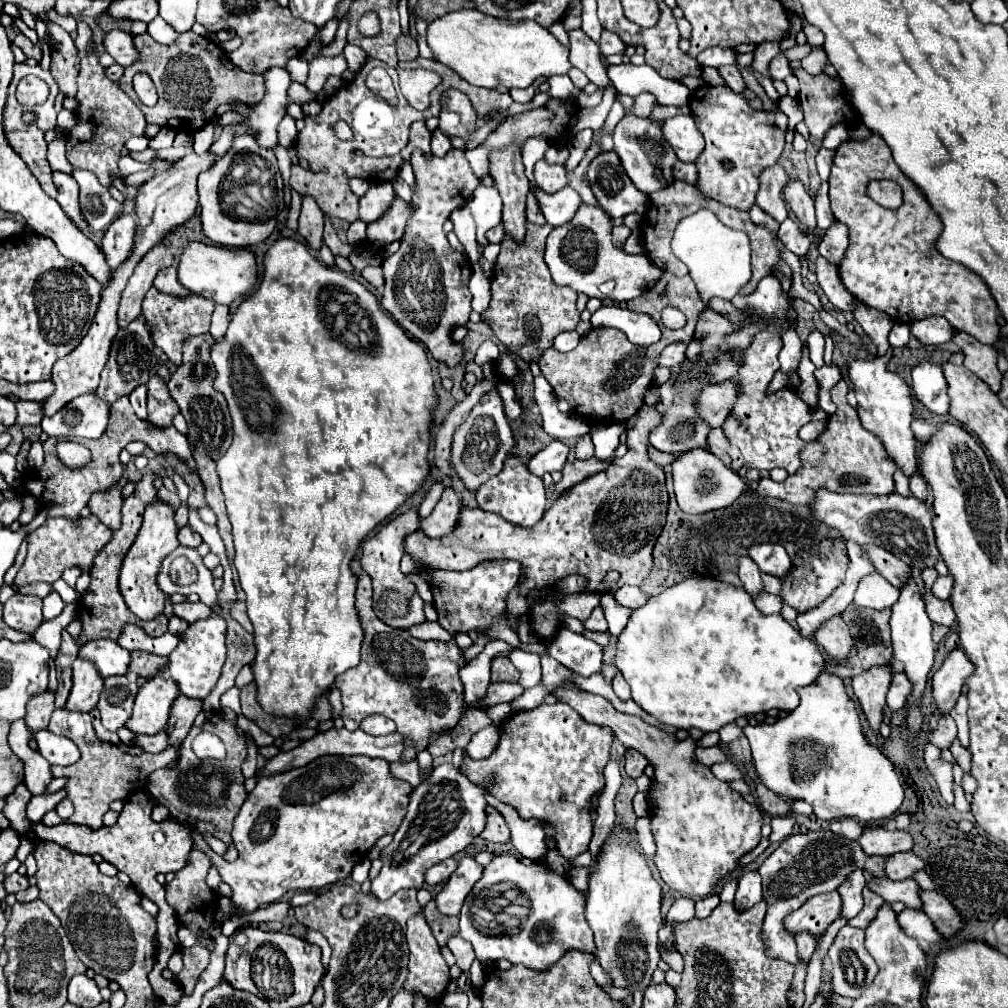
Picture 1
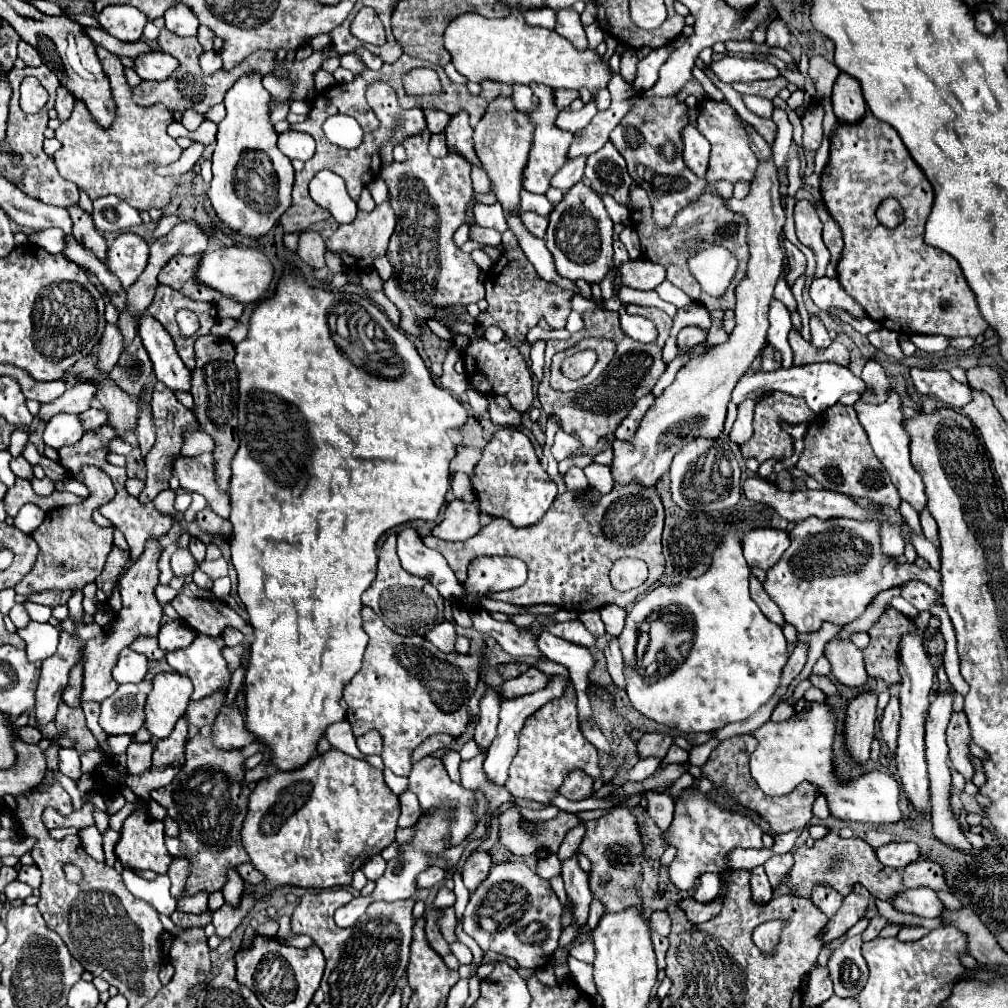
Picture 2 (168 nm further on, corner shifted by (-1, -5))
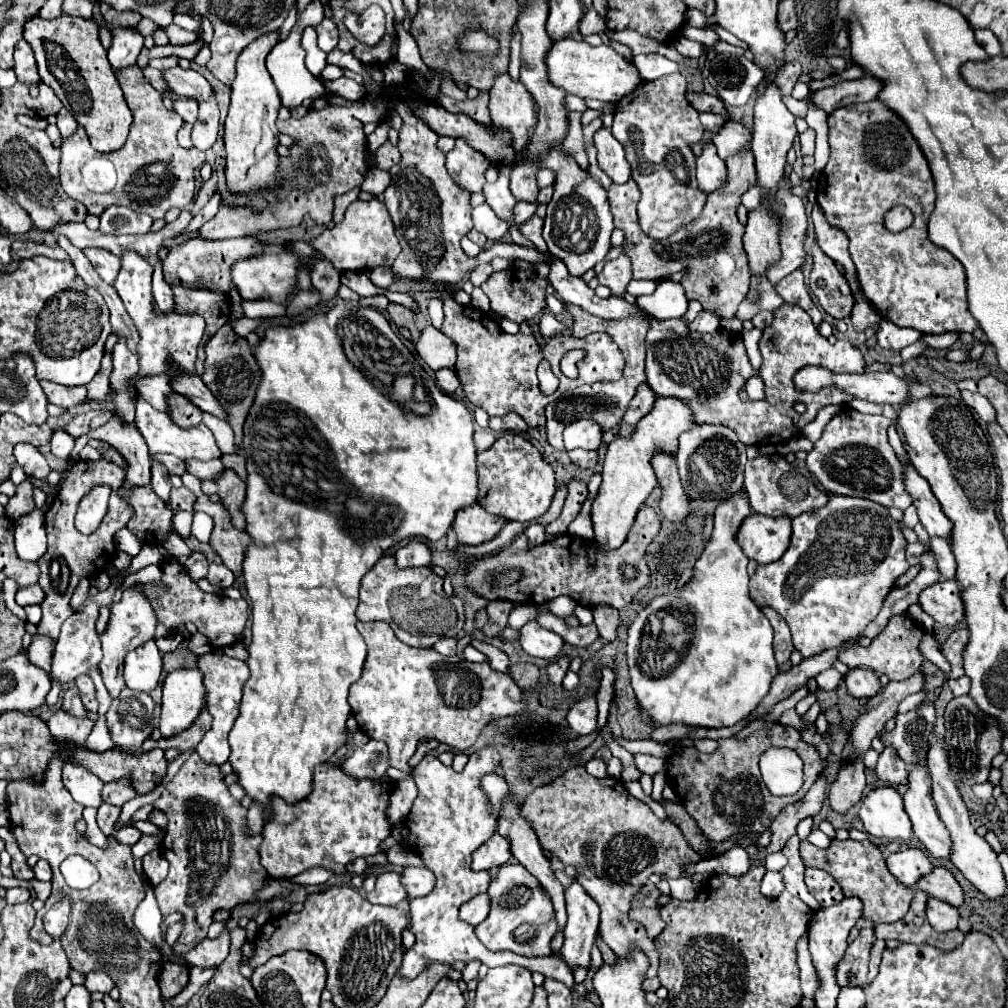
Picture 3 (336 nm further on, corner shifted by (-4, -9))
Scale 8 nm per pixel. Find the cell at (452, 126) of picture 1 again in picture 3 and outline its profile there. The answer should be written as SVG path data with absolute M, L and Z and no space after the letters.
M458 139L456 147L446 155L446 169L450 177L454 179L454 183L458 183L458 187L466 189L468 193L482 191L482 185L486 181L484 171L488 167L490 161L482 153L466 145L466 141L462 139Z

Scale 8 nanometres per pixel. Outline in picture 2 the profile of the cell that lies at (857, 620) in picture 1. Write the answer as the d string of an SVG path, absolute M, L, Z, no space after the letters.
M887 607L883 611L883 617L869 629L871 643L867 649L863 649L865 657L865 669L869 677L879 677L885 683L899 683L899 659L897 659L897 643L901 639L901 633L909 633L913 629L913 623L909 617L899 613L893 607Z

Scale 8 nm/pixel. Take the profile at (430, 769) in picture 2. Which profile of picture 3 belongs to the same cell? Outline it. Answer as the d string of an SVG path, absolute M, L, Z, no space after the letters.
M484 747L478 753L470 755L470 761L466 763L462 773L456 773L451 766L442 765L438 757L426 755L418 767L412 771L414 783L418 787L418 797L414 799L414 805L410 809L410 815L406 817L408 827L408 847L418 857L422 857L422 863L436 875L436 887L432 893L420 899L410 899L410 929L416 935L416 943L412 949L406 951L400 973L410 979L422 973L430 963L452 963L452 961L482 961L488 967L502 967L508 963L522 965L530 971L538 971L544 977L552 977L562 981L568 989L578 991L580 995L586 993L584 985L574 985L574 975L570 967L558 957L522 957L510 951L492 953L488 951L478 937L474 935L474 927L470 923L464 923L458 917L458 909L462 903L470 901L474 895L488 891L488 885L492 881L490 871L472 871L472 851L476 851L486 839L490 839L496 831L496 817L490 811L490 801L486 793L480 789L480 779L488 773L496 773L500 767L500 759L496 747Z

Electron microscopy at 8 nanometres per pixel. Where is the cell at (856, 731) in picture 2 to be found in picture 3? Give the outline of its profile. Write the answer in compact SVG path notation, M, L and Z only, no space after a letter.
M854 761L854 763L846 763L840 767L836 781L830 785L830 793L828 793L828 801L832 811L846 815L860 799L862 793L866 789L866 775L864 775L864 765L862 761Z

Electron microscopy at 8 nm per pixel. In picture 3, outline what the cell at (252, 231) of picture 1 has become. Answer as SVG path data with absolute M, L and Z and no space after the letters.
M280 31L268 33L252 41L240 55L236 65L236 79L232 83L230 111L224 121L224 145L226 145L226 183L230 191L268 191L278 179L278 129L276 117L280 109L280 97L270 81L270 73L264 65L266 55L278 43Z

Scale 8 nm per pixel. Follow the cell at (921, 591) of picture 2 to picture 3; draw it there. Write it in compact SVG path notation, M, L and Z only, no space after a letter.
M941 574L938 583L920 593L920 605L936 623L958 625L964 619L960 589L954 579L946 579Z

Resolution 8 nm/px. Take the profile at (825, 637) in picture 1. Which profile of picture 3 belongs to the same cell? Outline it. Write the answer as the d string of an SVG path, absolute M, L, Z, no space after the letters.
M860 667L850 669L846 673L846 687L848 693L854 695L856 699L870 699L882 691L878 675L874 675L874 671L870 669L860 669Z

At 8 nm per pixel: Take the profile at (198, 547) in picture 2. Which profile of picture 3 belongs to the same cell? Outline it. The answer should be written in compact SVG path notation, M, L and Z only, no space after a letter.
M192 553L186 563L184 563L188 575L192 577L192 581L198 581L198 579L204 579L206 573L208 573L208 561L202 553Z

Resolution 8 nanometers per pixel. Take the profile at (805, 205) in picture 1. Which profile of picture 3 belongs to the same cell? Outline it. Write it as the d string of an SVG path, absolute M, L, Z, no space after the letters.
M812 245L814 267L810 273L810 289L818 297L818 303L834 319L846 319L852 313L854 295L846 277L838 271L834 261L822 253L822 249Z

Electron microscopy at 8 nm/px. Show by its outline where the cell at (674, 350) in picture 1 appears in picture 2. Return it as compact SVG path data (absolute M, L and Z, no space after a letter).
M683 327L677 335L677 351L685 353L689 349L693 349L695 345L699 345L701 341L705 341L705 329L699 327Z

